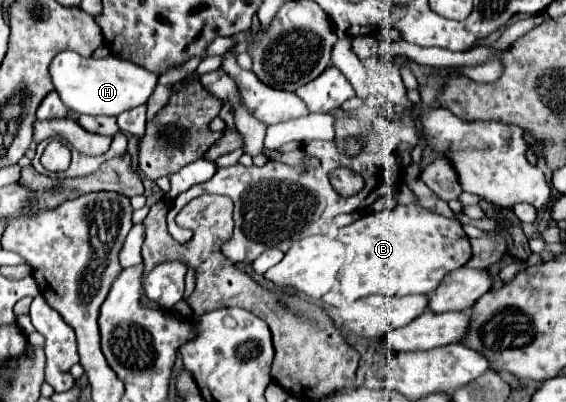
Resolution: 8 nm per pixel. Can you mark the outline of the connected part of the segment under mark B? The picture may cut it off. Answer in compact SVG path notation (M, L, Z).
M397 205L391 211L367 213L355 223L341 227L337 237L351 251L349 263L339 273L339 291L351 301L373 295L371 291L387 295L387 297L405 297L413 293L429 295L439 287L441 279L449 271L463 267L471 259L471 243L469 243L469 237L463 233L461 223L455 219L447 219L443 215L431 213L419 205Z

